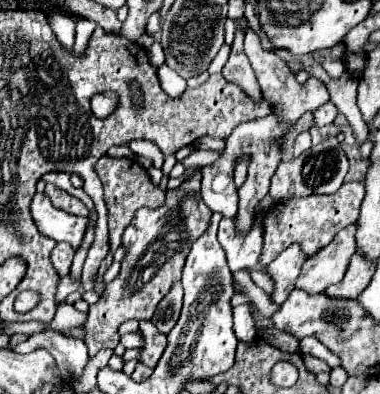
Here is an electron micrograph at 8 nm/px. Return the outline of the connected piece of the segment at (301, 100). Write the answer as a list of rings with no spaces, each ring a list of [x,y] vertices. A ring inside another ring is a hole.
[[[246,26],[246,30],[244,30],[244,52],[250,58],[250,64],[252,64],[252,70],[254,70],[256,78],[258,78],[258,84],[262,88],[262,94],[266,96],[266,100],[270,100],[270,104],[274,106],[274,114],[282,122],[294,122],[304,112],[316,110],[316,108],[320,108],[322,104],[326,104],[330,100],[330,94],[328,94],[328,90],[326,90],[322,80],[312,76],[306,84],[298,84],[296,78],[290,74],[288,66],[276,54],[266,52],[260,46],[260,38],[258,38],[258,34],[250,26]]]

